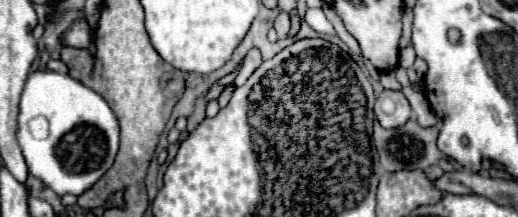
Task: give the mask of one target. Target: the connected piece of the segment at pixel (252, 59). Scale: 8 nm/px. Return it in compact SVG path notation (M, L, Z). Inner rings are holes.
M251 48L251 50L247 52L247 56L245 56L245 62L243 62L243 68L241 68L239 76L235 78L235 86L245 84L247 78L261 66L261 62L263 62L263 58L261 58L261 50L259 50L259 48Z

